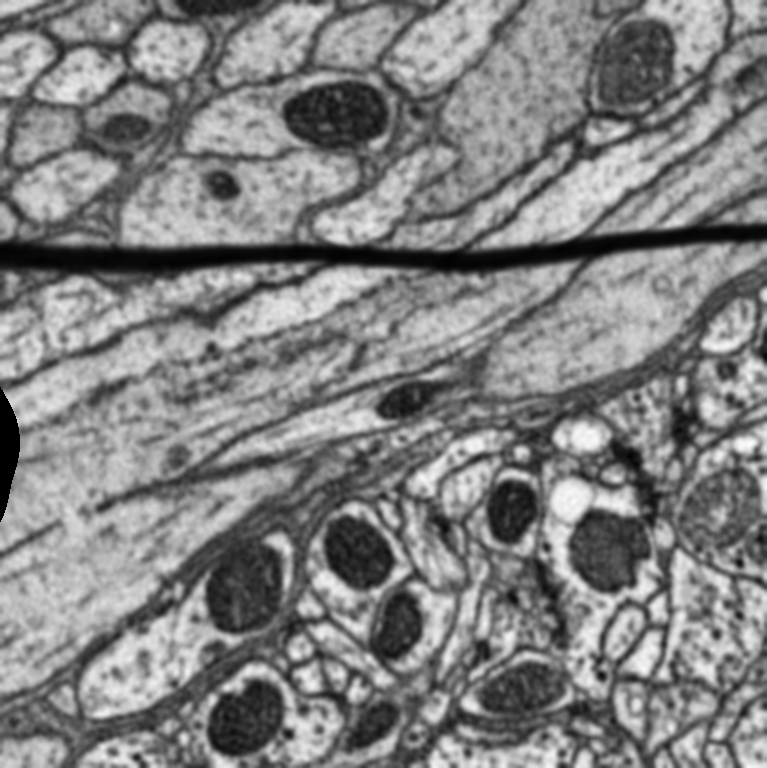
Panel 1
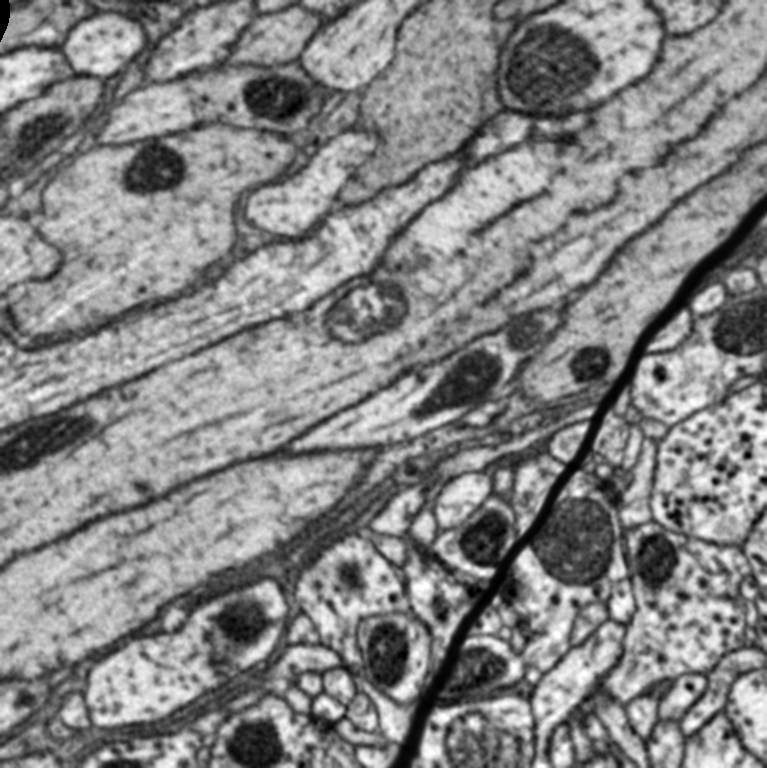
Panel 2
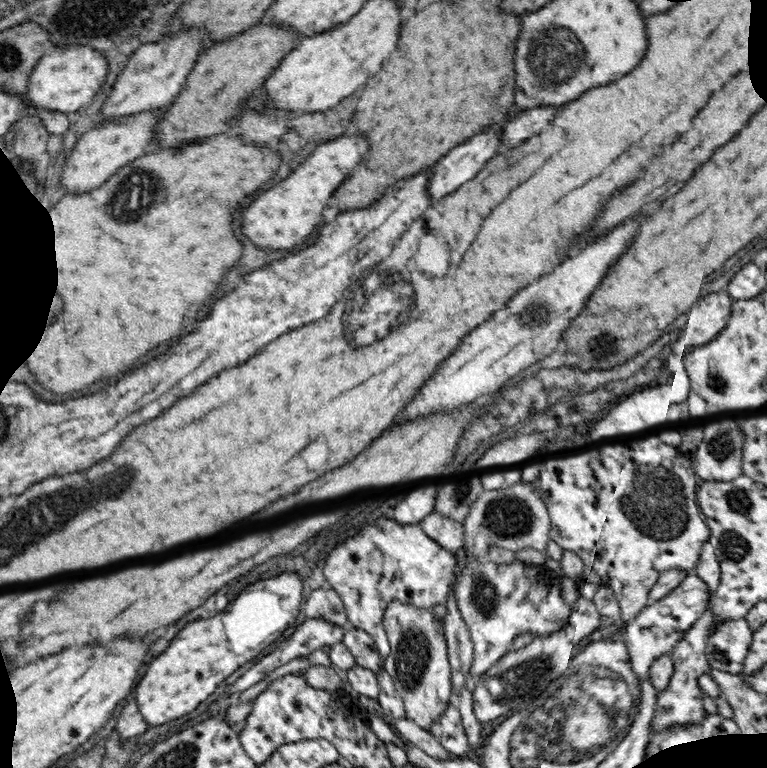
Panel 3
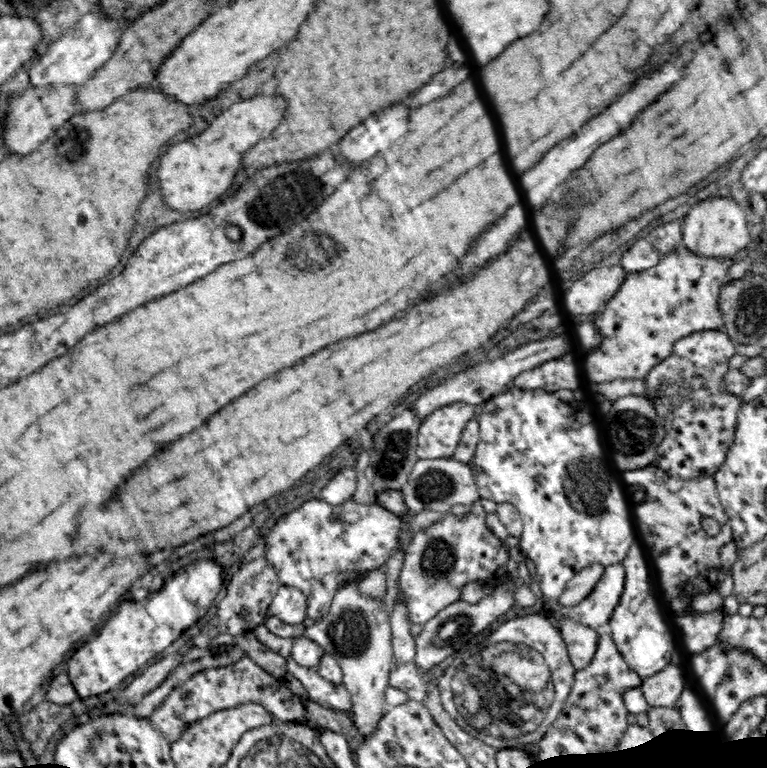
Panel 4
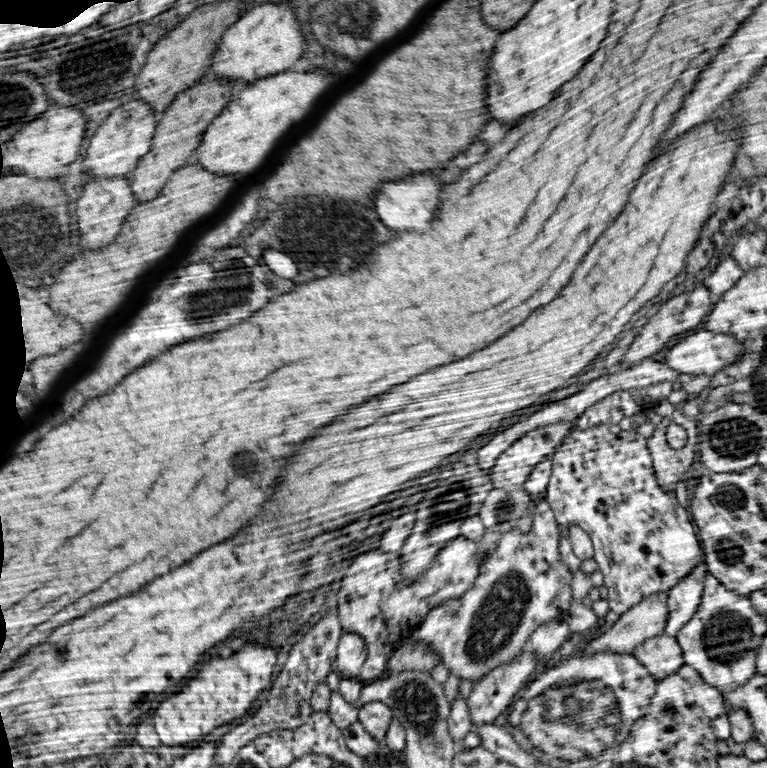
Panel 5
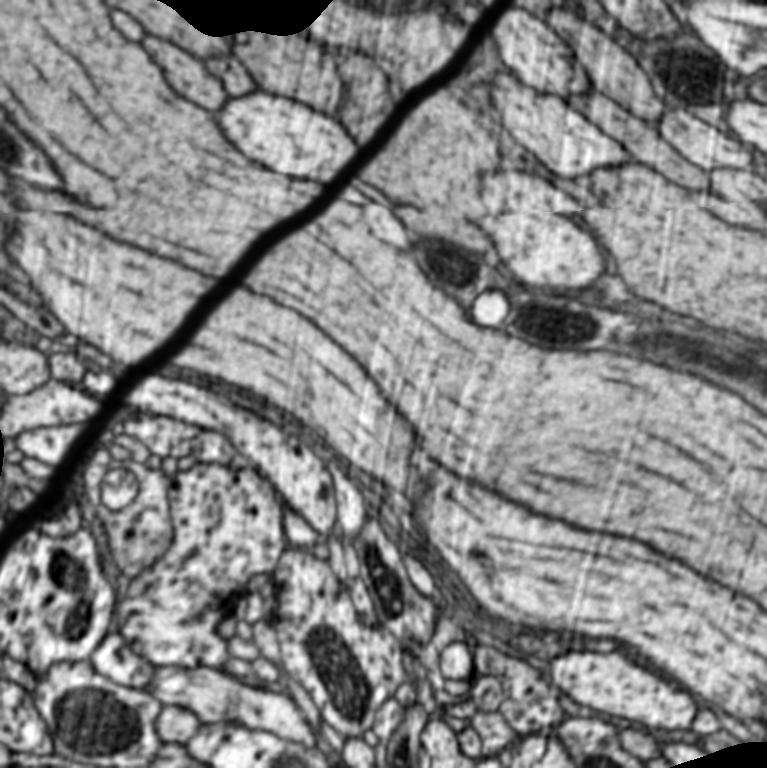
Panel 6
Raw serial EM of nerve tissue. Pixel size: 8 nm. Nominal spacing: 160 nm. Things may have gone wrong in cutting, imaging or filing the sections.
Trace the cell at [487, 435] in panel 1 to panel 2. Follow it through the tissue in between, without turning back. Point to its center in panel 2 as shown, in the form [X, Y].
[394, 521]

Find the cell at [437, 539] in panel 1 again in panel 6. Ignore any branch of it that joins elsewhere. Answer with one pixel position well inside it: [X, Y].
[344, 668]

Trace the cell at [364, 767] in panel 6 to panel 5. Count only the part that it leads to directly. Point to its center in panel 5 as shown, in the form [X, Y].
[488, 699]

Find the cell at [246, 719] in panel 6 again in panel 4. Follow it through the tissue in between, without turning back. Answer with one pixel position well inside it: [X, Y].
[576, 590]

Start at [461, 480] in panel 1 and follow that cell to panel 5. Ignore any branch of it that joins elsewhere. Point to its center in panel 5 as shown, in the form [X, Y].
[511, 468]

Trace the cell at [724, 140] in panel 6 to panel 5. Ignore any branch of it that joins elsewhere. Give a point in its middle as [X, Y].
[126, 136]

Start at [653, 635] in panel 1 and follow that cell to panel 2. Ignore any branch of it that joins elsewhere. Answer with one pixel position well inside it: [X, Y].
[562, 689]

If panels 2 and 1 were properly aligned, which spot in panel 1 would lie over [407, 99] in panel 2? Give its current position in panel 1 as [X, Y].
[479, 117]

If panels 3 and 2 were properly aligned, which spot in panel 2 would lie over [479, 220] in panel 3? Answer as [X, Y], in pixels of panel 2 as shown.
[477, 237]

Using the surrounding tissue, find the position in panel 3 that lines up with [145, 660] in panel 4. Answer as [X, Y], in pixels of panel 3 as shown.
[221, 682]

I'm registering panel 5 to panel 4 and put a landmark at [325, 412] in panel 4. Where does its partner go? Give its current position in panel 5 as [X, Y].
[397, 443]

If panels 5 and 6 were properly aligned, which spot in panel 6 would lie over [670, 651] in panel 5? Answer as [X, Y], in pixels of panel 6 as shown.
[175, 726]

